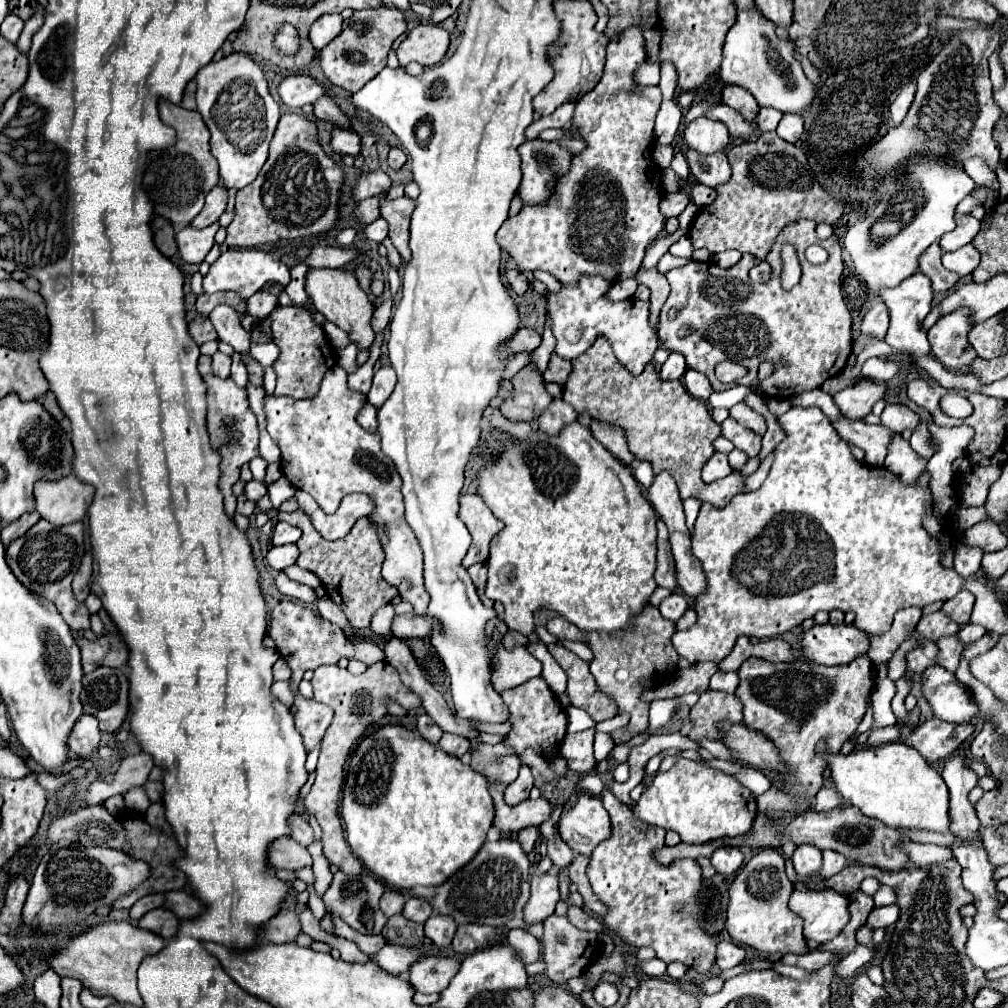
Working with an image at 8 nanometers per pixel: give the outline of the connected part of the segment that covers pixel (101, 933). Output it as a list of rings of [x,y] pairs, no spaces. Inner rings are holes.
[[[105,922],[65,944],[49,964],[59,976],[81,980],[95,996],[111,996],[119,1004],[143,1006],[137,990],[137,968],[145,956],[161,952],[163,944],[163,938],[155,932],[131,926],[129,922]]]

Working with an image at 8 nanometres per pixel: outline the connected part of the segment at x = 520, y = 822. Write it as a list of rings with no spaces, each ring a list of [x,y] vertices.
[[[491,784],[491,796],[495,800],[495,826],[503,832],[519,832],[529,826],[541,826],[553,814],[551,802],[545,798],[525,800],[517,806],[507,806],[503,802],[503,792],[495,792]]]

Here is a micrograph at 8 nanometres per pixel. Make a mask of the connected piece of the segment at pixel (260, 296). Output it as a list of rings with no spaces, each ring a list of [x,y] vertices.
[[[259,290],[247,300],[247,314],[253,316],[255,320],[263,320],[265,314],[269,314],[275,306],[277,306],[277,296],[271,292]]]

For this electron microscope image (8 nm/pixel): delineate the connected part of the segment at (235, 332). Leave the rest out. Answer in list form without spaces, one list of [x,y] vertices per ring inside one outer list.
[[[227,304],[215,306],[213,312],[209,314],[209,320],[215,326],[221,342],[231,344],[237,352],[249,352],[251,332],[241,326],[237,312],[231,306],[227,306]]]

